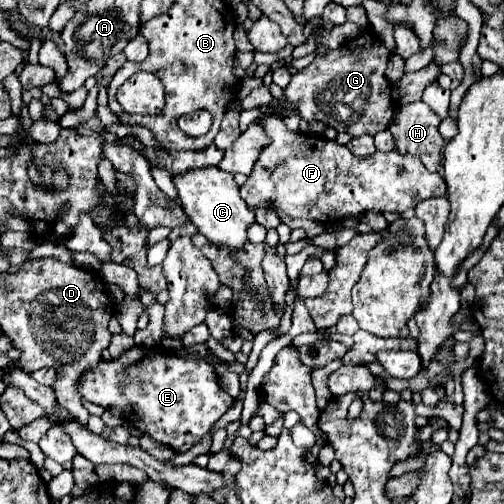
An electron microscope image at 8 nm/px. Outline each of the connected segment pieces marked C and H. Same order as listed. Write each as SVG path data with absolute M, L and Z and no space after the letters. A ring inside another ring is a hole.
M206 166L174 174L172 180L178 190L180 204L184 212L188 212L188 220L196 224L200 234L204 234L212 244L228 244L232 248L240 248L246 242L246 228L254 224L254 216L240 198L240 190L232 174L216 166Z
M424 102L398 106L388 130L394 136L394 148L400 154L420 158L420 162L436 172L442 162L444 140L438 132L440 116L432 112Z

